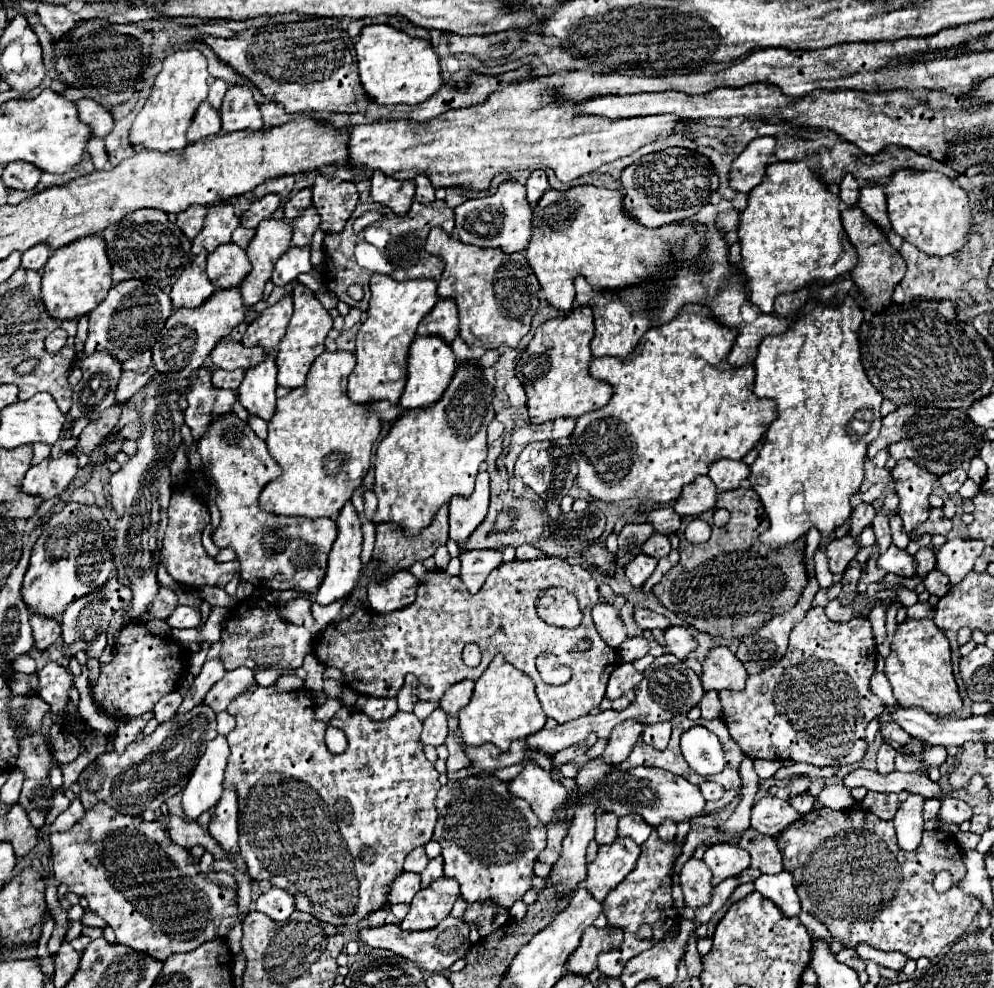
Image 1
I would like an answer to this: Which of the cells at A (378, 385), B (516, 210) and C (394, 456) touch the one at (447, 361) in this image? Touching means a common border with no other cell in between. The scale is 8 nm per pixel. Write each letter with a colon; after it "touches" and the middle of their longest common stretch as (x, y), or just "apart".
A: touches (406, 369)
B: apart
C: touches (436, 399)

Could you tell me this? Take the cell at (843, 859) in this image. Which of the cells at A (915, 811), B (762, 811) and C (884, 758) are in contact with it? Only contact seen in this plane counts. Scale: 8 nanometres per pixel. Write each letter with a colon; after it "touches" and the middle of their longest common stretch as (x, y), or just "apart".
A: touches (898, 843)
B: touches (786, 826)
C: apart

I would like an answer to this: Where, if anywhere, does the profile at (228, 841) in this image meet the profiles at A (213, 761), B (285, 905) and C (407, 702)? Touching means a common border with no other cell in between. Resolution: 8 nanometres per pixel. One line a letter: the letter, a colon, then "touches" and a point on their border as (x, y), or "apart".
A: touches (220, 797)
B: apart
C: apart

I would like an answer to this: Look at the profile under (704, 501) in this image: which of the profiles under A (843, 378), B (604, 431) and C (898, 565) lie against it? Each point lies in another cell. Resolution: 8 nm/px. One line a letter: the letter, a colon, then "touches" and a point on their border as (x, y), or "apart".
A: apart
B: touches (687, 484)
C: apart

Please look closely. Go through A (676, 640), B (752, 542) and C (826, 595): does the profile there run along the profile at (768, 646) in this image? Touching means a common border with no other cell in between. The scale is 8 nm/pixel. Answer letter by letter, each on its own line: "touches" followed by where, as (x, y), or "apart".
A: apart
B: touches (797, 600)
C: touches (814, 597)

